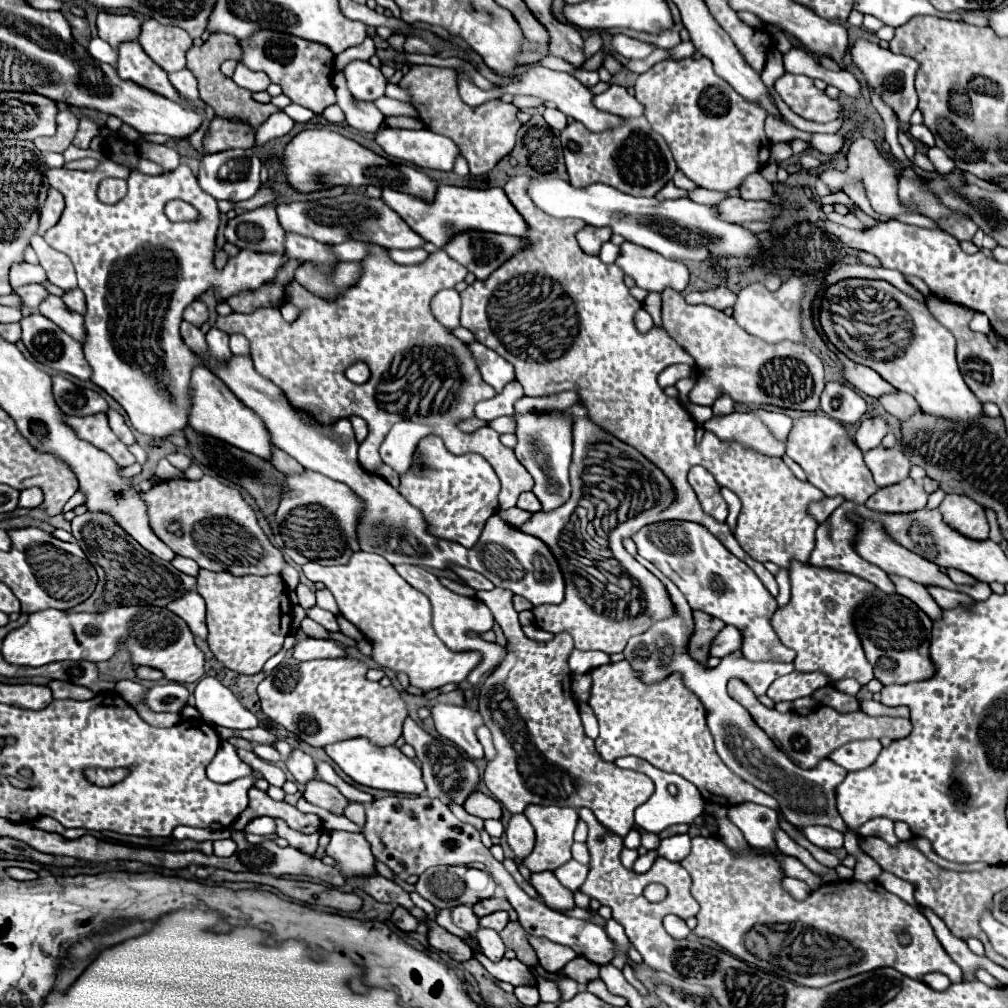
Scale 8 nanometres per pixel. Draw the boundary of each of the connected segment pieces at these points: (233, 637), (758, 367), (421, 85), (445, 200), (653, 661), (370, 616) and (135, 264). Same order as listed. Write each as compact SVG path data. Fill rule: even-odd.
M199 570L197 592L207 602L207 628L209 628L209 648L215 658L229 670L239 674L257 674L263 664L283 648L283 640L291 634L291 604L287 598L287 588L281 576L233 576L229 572L209 572Z
M665 288L661 296L663 296L663 328L677 344L681 344L695 358L695 366L699 374L703 374L703 378L697 380L697 384L689 392L691 402L711 406L721 392L727 392L735 402L743 404L775 404L779 408L793 408L807 412L819 410L819 396L825 386L823 362L805 344L795 344L789 340L779 344L767 344L761 338L755 338L749 332L745 332L733 318L725 316L721 310L715 310L705 304L697 306L685 304L683 294L673 288Z
M413 66L399 84L411 92L411 104L419 110L425 126L431 132L449 136L461 148L461 154L465 156L473 176L489 172L513 150L517 130L521 128L521 122L517 120L517 108L501 100L489 100L477 108L469 108L457 92L457 72L453 68Z
M439 186L437 196L433 204L427 204L419 198L413 198L409 194L383 188L381 200L389 204L421 238L427 242L433 242L435 246L443 248L449 236L463 232L463 230L483 230L483 232L497 232L497 234L513 234L513 236L525 236L527 224L525 218L519 216L517 208L513 208L511 200L505 196L503 188L459 188L459 186Z
M638 554L635 558L667 586L667 590L671 594L671 600L675 604L675 614L671 618L655 622L653 628L649 628L647 632L631 638L627 642L627 646L625 646L625 650L623 650L625 660L639 674L641 682L655 684L655 682L661 682L661 680L669 678L671 674L681 674L683 684L693 694L697 694L701 704L705 706L705 710L707 710L707 726L709 726L709 730L713 734L715 750L717 750L717 754L721 756L721 760L725 762L725 766L731 772L735 772L739 778L743 778L745 782L753 784L755 788L763 790L765 794L773 796L779 802L779 806L781 806L781 814L785 814L785 820L791 822L793 826L803 828L803 826L809 826L809 824L823 824L823 826L831 826L831 828L835 828L839 832L845 832L847 826L845 826L843 818L837 812L835 788L845 778L845 774L847 774L845 770L869 768L877 760L877 756L879 756L879 752L883 748L881 742L873 740L873 738L871 740L849 742L849 744L837 748L833 754L829 754L831 760L829 758L821 760L817 768L803 770L803 768L795 766L787 756L779 754L779 748L753 722L749 712L727 694L727 682L731 678L739 678L752 689L756 696L764 695L775 678L793 672L793 664L783 664L783 662L749 662L747 658L725 656L725 658L721 658L719 666L711 668L711 666L707 666L703 662L693 660L693 656L689 656L689 640L693 636L693 610L691 610L691 606L687 604L687 600L681 594L681 590L651 562Z
M359 550L343 566L309 562L303 566L303 572L311 582L323 582L331 590L339 612L371 642L371 658L383 668L405 672L411 686L433 690L445 684L461 684L467 680L469 670L481 662L479 652L453 652L441 644L441 638L433 632L431 600L405 582L381 554Z
M104 159L91 172L49 170L47 182L65 196L65 210L59 222L45 232L45 240L71 258L79 288L87 296L87 340L83 342L83 350L93 368L91 382L125 408L135 430L153 438L167 440L173 434L183 434L189 426L193 368L205 364L211 368L223 366L233 356L229 350L229 334L217 328L205 334L205 356L197 356L183 344L179 334L181 314L197 296L207 288L219 288L221 298L227 300L241 290L255 290L263 282L273 280L277 268L289 258L315 262L325 272L337 262L325 244L287 234L283 256L241 250L235 258L227 260L223 270L215 270L213 248L219 208L213 196L201 192L195 174L183 164L169 174L149 176L137 170L131 170L130 174L127 167ZM109 177L129 182L129 192L119 204L103 204L97 198L99 183ZM175 198L201 210L201 220L171 222L163 208Z

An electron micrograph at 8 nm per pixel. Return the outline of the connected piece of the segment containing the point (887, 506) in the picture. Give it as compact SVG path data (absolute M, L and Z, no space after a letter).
M905 478L889 488L879 488L865 506L877 512L909 512L927 504L927 492L913 478Z

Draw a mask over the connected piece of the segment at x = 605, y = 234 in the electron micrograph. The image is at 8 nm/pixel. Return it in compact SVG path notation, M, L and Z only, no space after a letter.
M585 226L577 232L577 242L587 254L599 254L599 248L603 242L611 238L609 228L597 228L597 226Z

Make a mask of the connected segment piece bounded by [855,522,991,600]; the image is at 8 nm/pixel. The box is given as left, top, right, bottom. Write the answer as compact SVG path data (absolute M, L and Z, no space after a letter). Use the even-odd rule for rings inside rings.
M863 522L861 524L861 530L859 530L859 536L857 536L857 554L861 554L865 560L869 560L871 564L879 566L883 572L887 572L889 576L897 574L897 576L903 576L903 578L909 578L909 580L915 580L923 586L941 586L941 588L947 588L947 590L955 590L955 592L963 592L967 596L971 596L973 600L985 600L991 596L991 588L985 584L985 582L977 582L973 586L959 586L955 584L953 580L947 578L945 572L941 572L941 568L929 560L923 560L921 556L905 550L903 546L897 546L897 542L893 542L883 530L881 530L881 524L873 524L873 522Z

